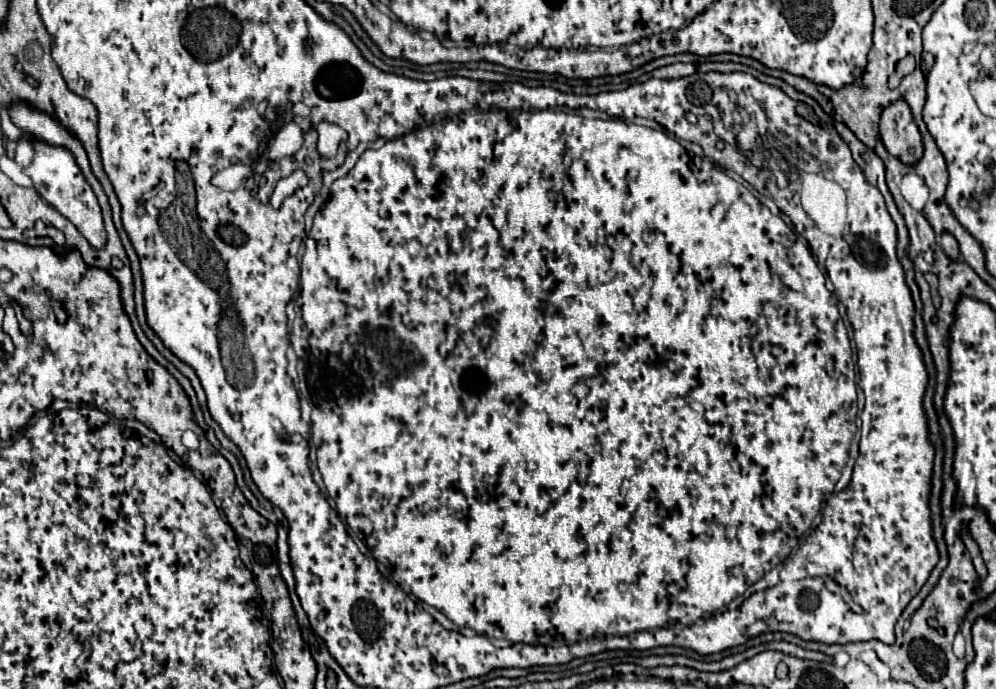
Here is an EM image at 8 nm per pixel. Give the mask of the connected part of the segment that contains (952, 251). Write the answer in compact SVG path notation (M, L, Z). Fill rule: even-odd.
M942 233L942 235L940 235L940 245L942 245L944 253L946 253L950 259L958 259L958 255L960 255L958 243L956 243L956 239L954 239L950 233Z

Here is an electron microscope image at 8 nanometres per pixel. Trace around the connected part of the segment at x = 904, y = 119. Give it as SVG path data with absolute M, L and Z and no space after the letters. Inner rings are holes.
M902 99L882 111L880 139L886 145L886 151L908 167L914 167L924 155L918 125L912 119L910 107Z

